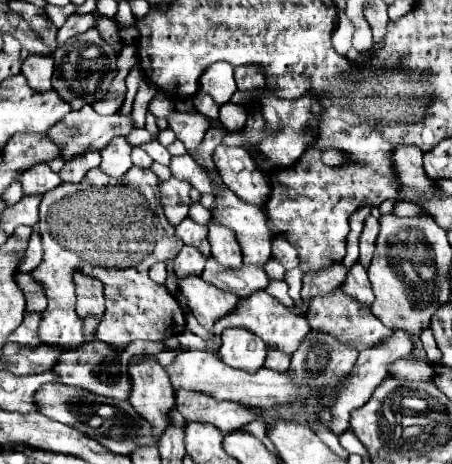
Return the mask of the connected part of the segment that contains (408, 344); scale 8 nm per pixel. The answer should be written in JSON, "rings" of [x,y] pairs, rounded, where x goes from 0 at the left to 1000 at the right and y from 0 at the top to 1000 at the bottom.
{"rings":[[[867,707],[867,724],[850,728],[845,737],[810,750],[796,759],[788,789],[779,793],[779,823],[770,823],[770,832],[761,832],[761,841],[752,841],[752,849],[743,853],[743,875],[735,875],[735,914],[730,927],[739,935],[757,935],[770,918],[774,918],[774,888],[805,875],[805,866],[814,866],[814,858],[823,853],[823,845],[832,841],[832,832],[858,810],[858,789],[881,776],[881,772],[898,772],[916,750],[912,724],[885,707]]]}

